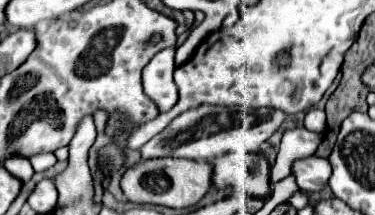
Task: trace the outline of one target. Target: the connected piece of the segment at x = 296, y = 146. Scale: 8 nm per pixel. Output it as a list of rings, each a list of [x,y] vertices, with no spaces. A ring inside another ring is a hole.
[[[294,127],[294,129],[286,129],[282,135],[282,143],[278,147],[278,157],[276,163],[270,171],[270,183],[273,184],[278,179],[284,179],[290,175],[290,167],[296,159],[304,159],[316,153],[318,145],[322,141],[322,135],[312,133],[304,127]]]

